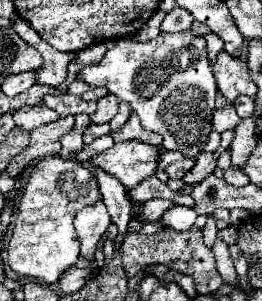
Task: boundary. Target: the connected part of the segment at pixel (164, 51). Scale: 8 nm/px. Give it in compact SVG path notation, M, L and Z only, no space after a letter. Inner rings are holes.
M181 31L161 33L147 43L117 41L99 63L83 67L77 79L91 87L105 87L119 101L127 101L143 127L163 137L163 149L179 149L191 159L199 157L201 145L211 131L211 111L217 93L205 39L199 39L191 31Z

